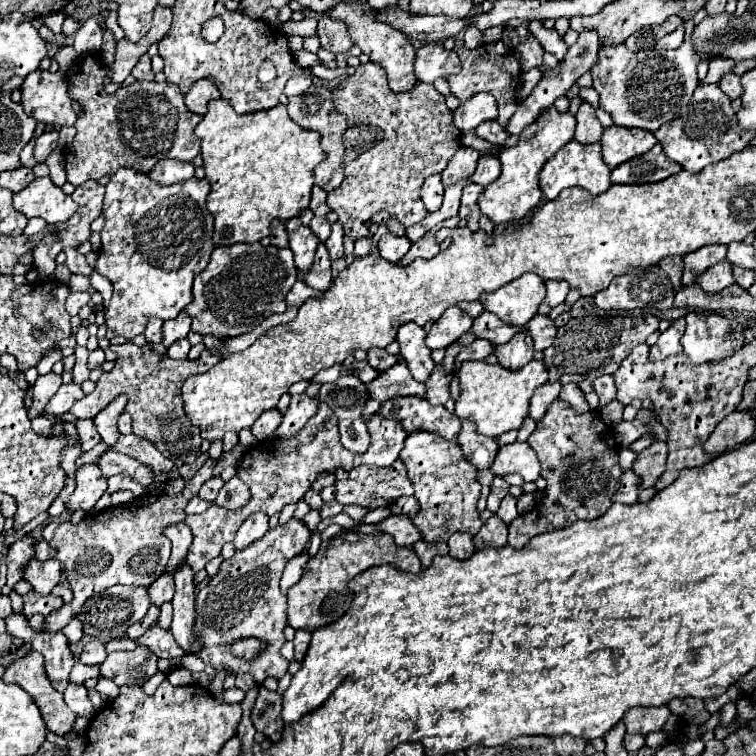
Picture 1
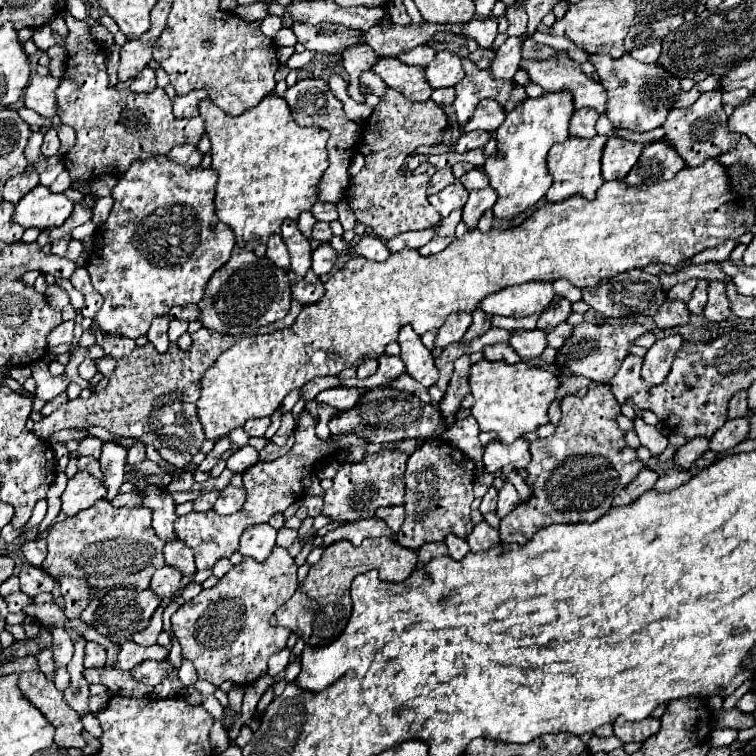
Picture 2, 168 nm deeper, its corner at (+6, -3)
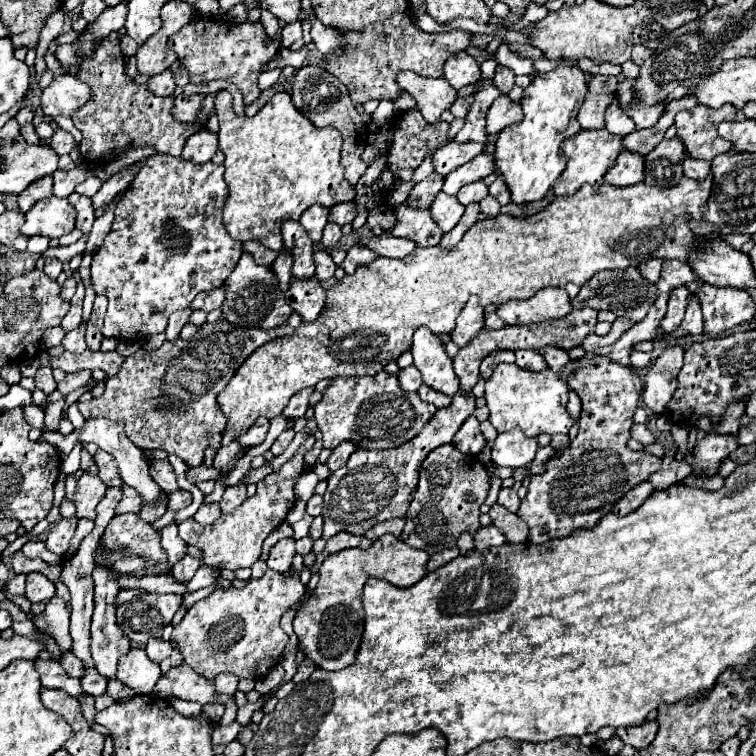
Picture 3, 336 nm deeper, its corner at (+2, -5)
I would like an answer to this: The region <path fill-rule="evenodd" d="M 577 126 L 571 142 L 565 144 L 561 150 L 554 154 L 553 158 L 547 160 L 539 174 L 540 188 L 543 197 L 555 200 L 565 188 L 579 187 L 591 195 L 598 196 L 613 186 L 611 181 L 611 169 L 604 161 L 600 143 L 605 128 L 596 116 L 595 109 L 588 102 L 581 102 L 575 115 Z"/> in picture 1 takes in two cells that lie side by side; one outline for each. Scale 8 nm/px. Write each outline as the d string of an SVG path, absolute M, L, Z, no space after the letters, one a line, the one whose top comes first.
M581 102L575 118L577 126L573 139L580 143L600 143L605 128L598 120L595 109L588 102Z
M572 139L571 142L565 144L561 150L554 154L553 158L547 160L539 174L540 188L543 197L555 200L565 188L579 187L591 195L598 196L613 186L611 181L611 169L604 161L602 147L599 143L580 143Z

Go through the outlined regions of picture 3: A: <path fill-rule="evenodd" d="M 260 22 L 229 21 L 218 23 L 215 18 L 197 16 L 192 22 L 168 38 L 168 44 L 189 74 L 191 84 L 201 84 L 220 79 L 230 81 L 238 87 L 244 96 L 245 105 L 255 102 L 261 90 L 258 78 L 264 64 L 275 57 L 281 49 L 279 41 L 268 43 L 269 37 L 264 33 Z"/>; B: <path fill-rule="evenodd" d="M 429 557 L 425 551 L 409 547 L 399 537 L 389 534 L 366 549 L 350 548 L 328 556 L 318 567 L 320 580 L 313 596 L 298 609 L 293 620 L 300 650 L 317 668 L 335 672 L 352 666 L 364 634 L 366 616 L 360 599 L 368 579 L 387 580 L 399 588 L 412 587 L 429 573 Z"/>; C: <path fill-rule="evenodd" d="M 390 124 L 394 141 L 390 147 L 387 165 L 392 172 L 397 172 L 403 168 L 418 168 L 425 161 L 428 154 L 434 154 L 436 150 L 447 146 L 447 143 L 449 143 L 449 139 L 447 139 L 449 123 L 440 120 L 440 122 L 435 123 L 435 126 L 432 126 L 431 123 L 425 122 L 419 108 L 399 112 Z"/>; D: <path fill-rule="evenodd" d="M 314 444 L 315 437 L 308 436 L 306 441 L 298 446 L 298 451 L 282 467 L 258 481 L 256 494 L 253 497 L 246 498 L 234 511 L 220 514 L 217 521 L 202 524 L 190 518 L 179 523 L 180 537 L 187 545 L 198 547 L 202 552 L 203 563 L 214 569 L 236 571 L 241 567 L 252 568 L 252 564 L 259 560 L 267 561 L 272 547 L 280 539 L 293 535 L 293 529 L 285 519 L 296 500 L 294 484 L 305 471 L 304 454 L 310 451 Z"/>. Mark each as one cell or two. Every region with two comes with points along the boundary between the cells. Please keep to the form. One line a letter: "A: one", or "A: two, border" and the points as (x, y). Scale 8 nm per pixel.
A: one
B: one
C: one
D: two, border (284, 522), (263, 541), (259, 559)

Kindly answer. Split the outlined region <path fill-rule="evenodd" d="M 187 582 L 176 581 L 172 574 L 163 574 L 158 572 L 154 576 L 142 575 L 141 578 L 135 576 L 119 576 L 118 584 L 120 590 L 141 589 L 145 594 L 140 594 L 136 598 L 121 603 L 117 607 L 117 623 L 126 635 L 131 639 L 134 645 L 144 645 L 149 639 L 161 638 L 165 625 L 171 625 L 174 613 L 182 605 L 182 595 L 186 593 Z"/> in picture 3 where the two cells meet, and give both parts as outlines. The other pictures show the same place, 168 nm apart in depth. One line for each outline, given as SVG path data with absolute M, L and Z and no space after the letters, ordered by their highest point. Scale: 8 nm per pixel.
M158 572L154 576L142 575L141 578L135 576L119 576L118 584L120 590L141 589L145 593L155 594L180 594L184 595L187 589L187 582L176 581L172 574Z
M147 592L117 607L117 623L134 645L161 638L165 625L171 625L174 613L182 605L180 594Z

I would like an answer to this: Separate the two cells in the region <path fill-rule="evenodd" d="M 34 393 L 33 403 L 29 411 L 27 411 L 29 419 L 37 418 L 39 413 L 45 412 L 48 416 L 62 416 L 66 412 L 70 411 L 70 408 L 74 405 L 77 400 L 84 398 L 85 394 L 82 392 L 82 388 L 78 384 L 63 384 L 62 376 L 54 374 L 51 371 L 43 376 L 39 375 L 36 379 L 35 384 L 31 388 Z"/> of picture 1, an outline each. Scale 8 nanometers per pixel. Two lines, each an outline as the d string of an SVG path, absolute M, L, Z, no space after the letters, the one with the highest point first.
M53 371L38 376L31 388L34 396L32 406L27 411L29 419L37 418L39 413L44 411L44 407L50 402L56 391L59 390L61 384L63 384L62 376L54 374Z
M61 384L56 394L52 396L50 402L44 407L44 412L48 416L62 416L70 411L70 408L77 400L84 398L85 394L78 384Z

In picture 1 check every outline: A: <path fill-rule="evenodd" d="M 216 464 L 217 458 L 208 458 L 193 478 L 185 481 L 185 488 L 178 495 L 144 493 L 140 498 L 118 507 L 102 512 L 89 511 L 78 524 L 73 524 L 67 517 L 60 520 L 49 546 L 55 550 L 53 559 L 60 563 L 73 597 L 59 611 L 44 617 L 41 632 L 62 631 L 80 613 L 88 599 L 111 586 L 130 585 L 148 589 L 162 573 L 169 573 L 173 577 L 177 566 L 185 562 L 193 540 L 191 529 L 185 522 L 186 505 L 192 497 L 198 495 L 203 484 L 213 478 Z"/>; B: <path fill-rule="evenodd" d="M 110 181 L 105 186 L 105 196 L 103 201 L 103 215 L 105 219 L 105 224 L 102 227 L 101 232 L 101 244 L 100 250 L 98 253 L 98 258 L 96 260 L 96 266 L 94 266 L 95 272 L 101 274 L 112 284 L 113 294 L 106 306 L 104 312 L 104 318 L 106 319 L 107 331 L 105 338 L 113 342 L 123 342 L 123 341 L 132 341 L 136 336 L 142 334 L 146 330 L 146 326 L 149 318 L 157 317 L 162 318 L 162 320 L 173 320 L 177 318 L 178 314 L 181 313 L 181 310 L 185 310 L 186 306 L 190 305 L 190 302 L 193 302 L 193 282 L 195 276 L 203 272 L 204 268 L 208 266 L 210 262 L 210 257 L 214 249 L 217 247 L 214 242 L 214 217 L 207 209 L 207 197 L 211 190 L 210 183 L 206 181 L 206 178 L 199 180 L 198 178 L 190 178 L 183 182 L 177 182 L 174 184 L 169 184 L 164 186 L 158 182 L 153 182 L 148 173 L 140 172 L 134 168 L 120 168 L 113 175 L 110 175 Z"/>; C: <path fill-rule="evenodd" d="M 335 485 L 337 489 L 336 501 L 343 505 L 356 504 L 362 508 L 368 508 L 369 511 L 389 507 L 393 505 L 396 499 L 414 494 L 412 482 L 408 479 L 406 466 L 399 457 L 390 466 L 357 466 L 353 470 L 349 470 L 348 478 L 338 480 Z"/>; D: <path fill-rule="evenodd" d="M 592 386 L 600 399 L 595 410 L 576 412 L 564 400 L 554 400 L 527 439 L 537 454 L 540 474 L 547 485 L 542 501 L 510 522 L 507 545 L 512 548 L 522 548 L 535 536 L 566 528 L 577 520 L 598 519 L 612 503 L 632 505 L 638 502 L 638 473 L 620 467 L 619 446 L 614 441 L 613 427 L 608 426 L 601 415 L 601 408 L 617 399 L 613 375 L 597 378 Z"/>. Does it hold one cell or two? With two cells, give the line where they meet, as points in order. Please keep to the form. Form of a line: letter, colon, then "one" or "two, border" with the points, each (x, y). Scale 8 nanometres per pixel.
A: two, border (184, 521), (177, 521), (163, 531), (170, 543), (170, 554), (166, 565), (167, 572)
B: one
C: one
D: two, border (625, 471), (621, 474), (619, 486), (611, 498), (613, 502)

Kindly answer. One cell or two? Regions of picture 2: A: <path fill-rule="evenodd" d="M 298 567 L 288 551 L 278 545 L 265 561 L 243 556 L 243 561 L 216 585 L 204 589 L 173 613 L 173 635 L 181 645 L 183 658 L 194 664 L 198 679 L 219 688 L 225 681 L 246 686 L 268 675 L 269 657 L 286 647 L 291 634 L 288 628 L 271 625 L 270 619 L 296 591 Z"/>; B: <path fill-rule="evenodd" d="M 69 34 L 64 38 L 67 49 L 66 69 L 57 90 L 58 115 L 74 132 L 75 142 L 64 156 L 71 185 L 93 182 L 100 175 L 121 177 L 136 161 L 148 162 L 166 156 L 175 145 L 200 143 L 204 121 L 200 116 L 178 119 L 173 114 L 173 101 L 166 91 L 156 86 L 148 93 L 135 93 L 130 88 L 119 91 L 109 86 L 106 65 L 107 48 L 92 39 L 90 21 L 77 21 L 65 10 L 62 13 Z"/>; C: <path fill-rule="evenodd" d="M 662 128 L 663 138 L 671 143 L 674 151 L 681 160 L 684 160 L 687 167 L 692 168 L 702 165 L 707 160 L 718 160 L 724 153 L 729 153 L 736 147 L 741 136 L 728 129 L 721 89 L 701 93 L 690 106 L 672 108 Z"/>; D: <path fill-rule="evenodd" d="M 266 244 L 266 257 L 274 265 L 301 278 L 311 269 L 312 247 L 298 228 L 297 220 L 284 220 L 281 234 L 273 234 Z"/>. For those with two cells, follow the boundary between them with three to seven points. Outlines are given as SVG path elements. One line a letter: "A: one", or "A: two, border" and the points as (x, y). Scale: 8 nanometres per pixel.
A: one
B: one
C: one
D: two, border (281, 234), (281, 239), (288, 252), (289, 269)

